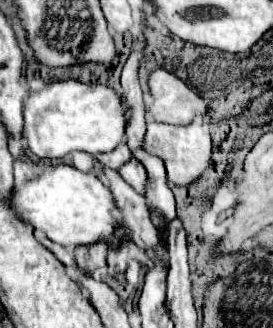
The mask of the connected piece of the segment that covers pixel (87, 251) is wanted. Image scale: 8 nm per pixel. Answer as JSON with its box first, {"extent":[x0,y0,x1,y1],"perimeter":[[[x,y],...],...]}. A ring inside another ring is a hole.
{"extent":[75,240,107,272],"perimeter":[[[99,240],[89,246],[79,246],[79,248],[75,248],[75,258],[77,258],[77,266],[83,266],[83,270],[97,272],[97,270],[105,268],[107,244]]]}

